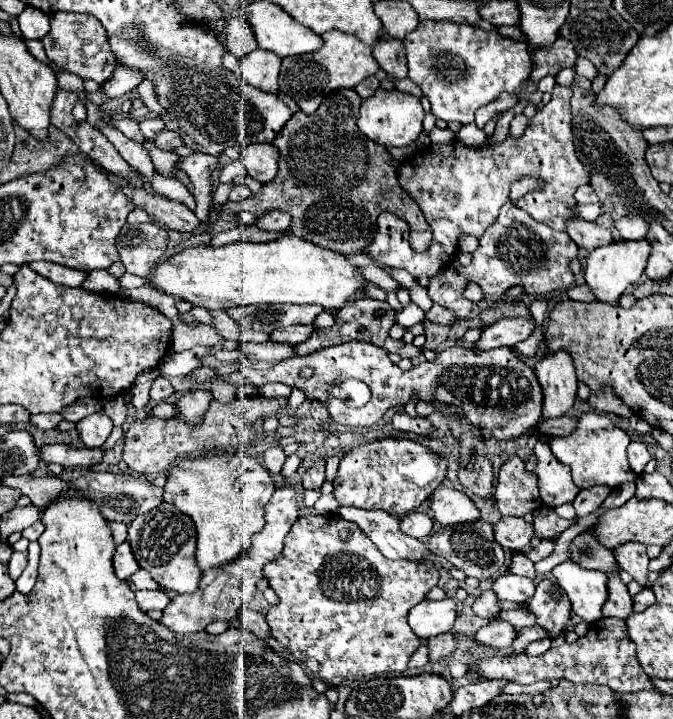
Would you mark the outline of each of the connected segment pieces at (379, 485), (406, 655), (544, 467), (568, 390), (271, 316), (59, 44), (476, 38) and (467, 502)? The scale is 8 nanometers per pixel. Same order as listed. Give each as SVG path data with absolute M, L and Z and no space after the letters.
M382 438L344 454L334 478L334 496L342 506L384 510L392 516L414 512L446 478L448 460L430 448L404 438Z
M310 514L298 518L286 534L282 552L264 566L262 574L278 594L278 604L270 606L266 612L272 636L330 688L348 686L362 676L404 672L408 668L412 654L420 646L420 638L406 622L408 610L426 598L440 576L432 562L388 560L358 524L338 514Z
M536 442L532 450L536 458L536 478L538 478L538 488L540 488L540 498L546 506L556 508L562 504L568 504L576 498L580 488L572 482L570 468L562 464L550 450L548 444Z
M558 350L552 354L544 354L534 372L544 390L544 418L556 418L566 414L576 398L576 372L572 366L572 358L566 350Z
M280 304L280 306L242 306L242 308L234 308L234 310L226 310L230 314L230 318L246 328L252 330L262 330L266 334L270 334L272 330L284 328L284 326L292 326L292 324L312 324L314 318L320 312L328 312L328 314L336 314L338 308L322 308L318 304Z
M70 12L50 14L50 32L42 38L42 44L46 56L52 62L56 62L62 70L74 72L80 78L92 78L98 84L104 84L116 68L104 26L90 14L70 14Z
M420 22L418 28L410 34L406 34L404 38L404 48L406 48L406 58L408 58L408 78L414 80L420 88L422 88L422 94L430 100L432 104L432 112L436 118L442 118L446 122L452 122L452 120L458 120L462 124L468 124L468 122L474 122L474 112L488 104L490 100L494 100L494 96L498 96L500 92L516 92L520 86L522 86L522 80L526 80L526 76L530 76L530 54L528 54L528 44L522 44L522 40L512 40L512 38L506 38L502 34L498 34L496 30L480 30L480 28L474 28L474 26L468 26L468 24L454 24L454 22Z
M438 488L432 494L430 508L434 520L440 522L442 526L450 526L458 522L474 522L480 518L480 512L474 506L474 502L464 492L450 488Z

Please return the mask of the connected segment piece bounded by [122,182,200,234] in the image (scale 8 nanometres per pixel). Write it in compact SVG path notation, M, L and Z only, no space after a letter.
M122 182L122 190L128 192L128 196L134 200L134 204L138 208L148 210L156 218L156 222L166 226L168 230L192 234L200 228L200 220L196 218L196 214L180 202L156 198L156 196L148 194L144 188L136 190L132 184L126 184L126 182Z

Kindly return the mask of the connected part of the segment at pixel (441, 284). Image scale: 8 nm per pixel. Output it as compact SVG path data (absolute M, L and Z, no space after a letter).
M446 268L430 278L428 296L432 298L432 302L452 310L456 320L470 320L472 302L468 302L462 294L466 284L468 282L462 274L456 274L452 268Z

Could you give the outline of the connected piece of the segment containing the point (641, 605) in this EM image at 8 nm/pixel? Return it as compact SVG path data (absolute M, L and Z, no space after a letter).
M644 588L644 590L638 592L632 600L634 600L632 610L634 610L634 612L644 612L646 608L650 608L650 606L654 604L654 592L652 592L650 588Z

